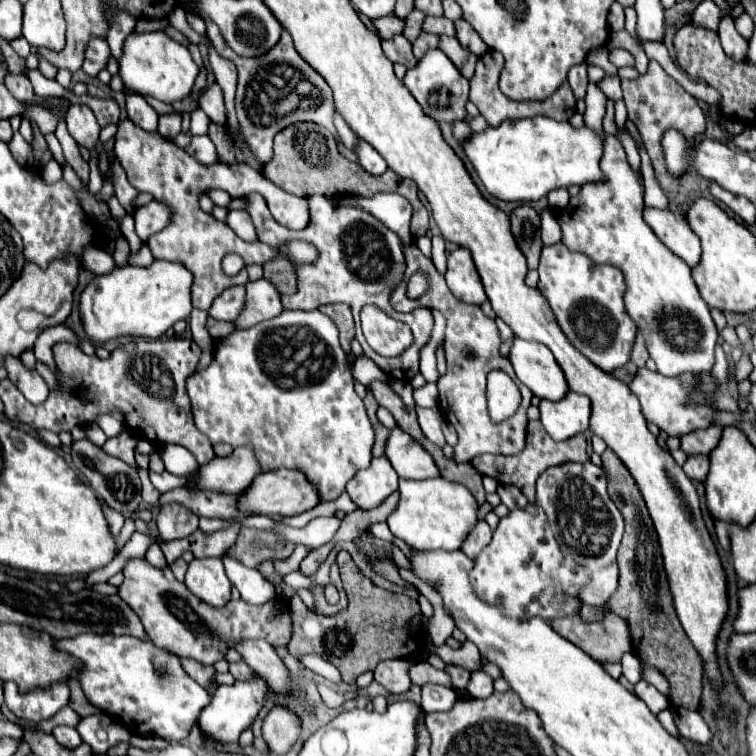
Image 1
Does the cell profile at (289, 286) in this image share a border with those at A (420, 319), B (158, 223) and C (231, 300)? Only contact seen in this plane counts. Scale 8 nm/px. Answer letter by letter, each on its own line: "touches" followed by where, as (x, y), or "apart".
A: touches (297, 285)
B: apart
C: apart

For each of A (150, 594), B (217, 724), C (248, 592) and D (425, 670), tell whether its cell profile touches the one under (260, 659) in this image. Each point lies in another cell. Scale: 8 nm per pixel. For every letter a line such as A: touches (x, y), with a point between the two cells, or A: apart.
A: touches (254, 638)
B: touches (264, 678)
C: apart
D: apart

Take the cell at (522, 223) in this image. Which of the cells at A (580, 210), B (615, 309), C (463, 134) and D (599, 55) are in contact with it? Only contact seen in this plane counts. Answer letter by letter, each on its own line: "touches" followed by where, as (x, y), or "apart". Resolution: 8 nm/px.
A: apart
B: touches (539, 258)
C: apart
D: apart

